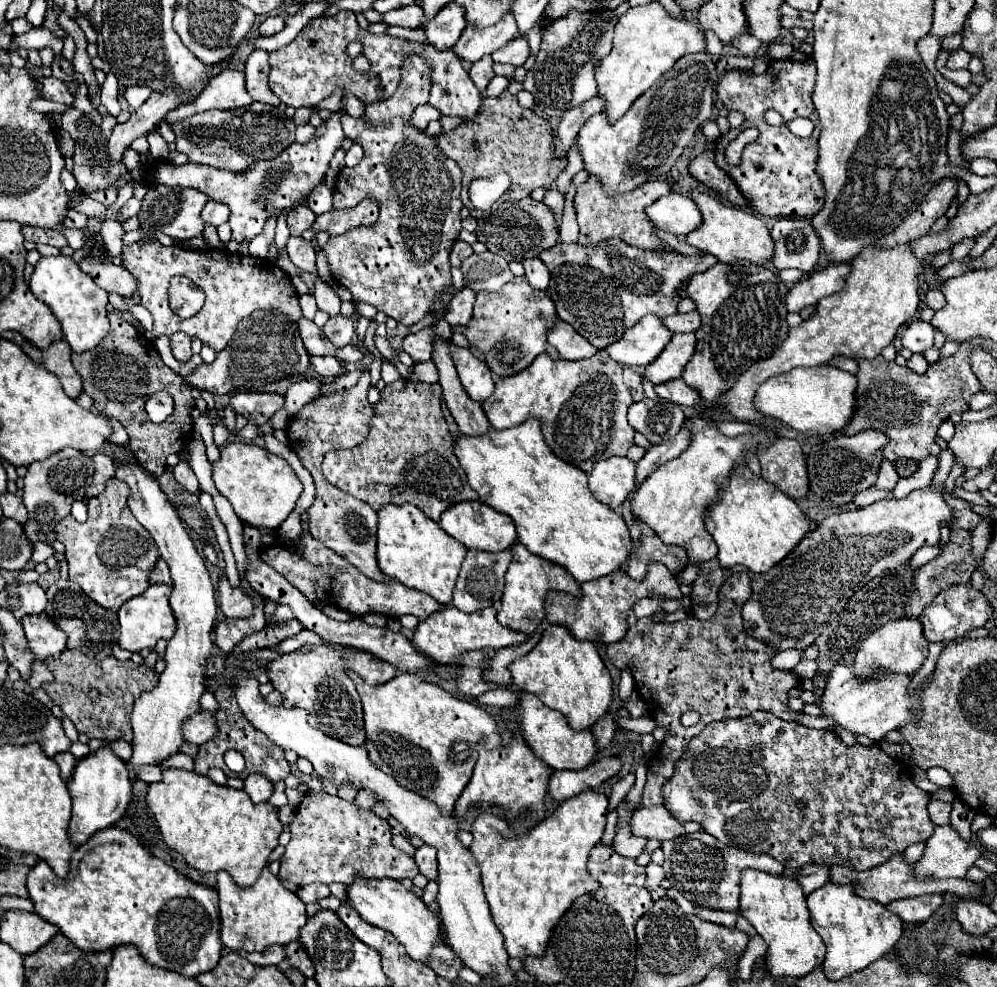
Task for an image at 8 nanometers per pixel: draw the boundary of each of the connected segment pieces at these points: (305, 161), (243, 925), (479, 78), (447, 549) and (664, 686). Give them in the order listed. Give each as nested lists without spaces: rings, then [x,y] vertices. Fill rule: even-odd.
[[[341,112],[329,114],[329,118],[317,128],[315,136],[307,144],[291,144],[271,162],[259,162],[251,172],[223,172],[219,168],[207,168],[203,164],[187,162],[185,166],[173,166],[169,162],[157,162],[147,170],[147,180],[155,184],[181,186],[181,188],[197,188],[205,192],[209,198],[219,200],[231,208],[229,226],[231,240],[241,242],[243,238],[253,240],[263,232],[263,224],[269,216],[279,216],[281,210],[293,206],[301,198],[307,198],[309,192],[323,180],[333,154],[341,148],[345,134],[341,128]]]
[[[265,866],[261,876],[257,878],[257,882],[249,888],[237,888],[237,884],[231,880],[231,876],[227,872],[219,872],[217,874],[217,892],[219,892],[219,916],[221,916],[221,942],[231,948],[231,950],[243,950],[243,952],[263,952],[267,946],[273,944],[281,944],[287,946],[289,942],[297,940],[299,930],[305,926],[307,922],[307,914],[305,914],[305,904],[299,900],[297,894],[289,892],[287,888],[281,886],[279,878],[273,876],[269,872],[269,868]]]
[[[483,56],[479,62],[475,62],[475,64],[471,66],[471,70],[469,70],[469,76],[471,76],[473,84],[479,88],[479,92],[483,94],[485,88],[487,88],[487,84],[489,84],[489,80],[495,76],[491,56]]]
[[[413,504],[391,506],[379,510],[377,530],[377,562],[383,574],[399,580],[407,588],[429,594],[441,604],[451,602],[453,586],[461,568],[467,548],[451,538],[437,522],[427,518]]]
[[[739,606],[729,608],[727,612],[719,608],[707,622],[689,616],[675,624],[655,624],[651,618],[641,618],[627,630],[623,640],[607,646],[607,658],[619,670],[631,670],[635,688],[645,704],[651,704],[647,710],[657,726],[669,728],[669,736],[661,748],[661,760],[649,762],[643,806],[663,804],[661,788],[673,776],[675,762],[685,752],[689,740],[699,736],[709,722],[743,718],[757,710],[771,712],[781,720],[795,720],[797,712],[789,708],[787,692],[797,686],[799,678],[787,670],[771,668],[769,660],[773,654],[775,652],[767,644],[747,636]],[[687,710],[699,712],[701,720],[695,726],[683,728],[681,714]]]

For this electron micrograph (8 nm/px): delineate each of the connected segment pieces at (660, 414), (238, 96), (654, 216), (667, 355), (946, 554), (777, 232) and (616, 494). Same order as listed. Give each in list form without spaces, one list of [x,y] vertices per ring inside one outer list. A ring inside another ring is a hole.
[[[639,400],[629,408],[629,424],[635,432],[641,432],[651,444],[661,444],[673,440],[675,434],[685,424],[685,414],[681,406],[669,400]]]
[[[225,68],[219,76],[211,78],[211,82],[203,88],[203,92],[191,104],[181,104],[179,108],[171,110],[161,122],[167,122],[171,126],[171,124],[177,124],[177,122],[193,116],[193,114],[207,112],[211,108],[233,110],[233,108],[247,106],[251,102],[253,100],[251,100],[251,96],[247,96],[243,72]]]
[[[675,192],[651,204],[647,208],[647,216],[659,230],[671,232],[675,236],[687,236],[703,224],[703,216],[697,204],[691,198],[685,198]]]
[[[675,334],[661,356],[657,356],[643,374],[643,380],[651,384],[663,384],[681,376],[687,360],[695,352],[695,334]]]
[[[951,528],[951,536],[949,536],[949,542],[945,546],[945,550],[941,550],[941,554],[931,560],[929,564],[925,564],[923,568],[919,568],[913,576],[913,594],[911,598],[905,602],[905,616],[907,618],[919,618],[923,608],[941,592],[941,590],[947,590],[955,584],[969,584],[971,580],[971,574],[975,570],[975,558],[971,556],[969,552],[971,548],[971,532],[969,530],[961,530],[961,528]]]
[[[781,218],[773,224],[771,236],[775,240],[773,264],[777,270],[799,268],[803,272],[811,272],[815,268],[821,242],[807,220]]]
[[[629,458],[599,460],[589,474],[591,492],[611,508],[619,508],[635,486],[635,462]]]

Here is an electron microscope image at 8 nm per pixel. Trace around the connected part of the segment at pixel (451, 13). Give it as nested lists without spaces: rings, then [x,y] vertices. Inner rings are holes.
[[[451,2],[447,4],[447,8],[443,8],[443,12],[439,12],[439,16],[435,16],[435,20],[431,20],[431,24],[427,24],[427,44],[431,44],[439,52],[451,50],[465,26],[467,24],[463,20],[463,10]]]

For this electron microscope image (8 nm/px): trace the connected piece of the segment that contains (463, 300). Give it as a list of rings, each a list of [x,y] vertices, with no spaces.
[[[461,288],[457,292],[457,296],[451,300],[451,304],[449,304],[447,312],[445,312],[445,320],[451,326],[467,324],[471,320],[473,304],[475,304],[475,292],[471,288]]]

